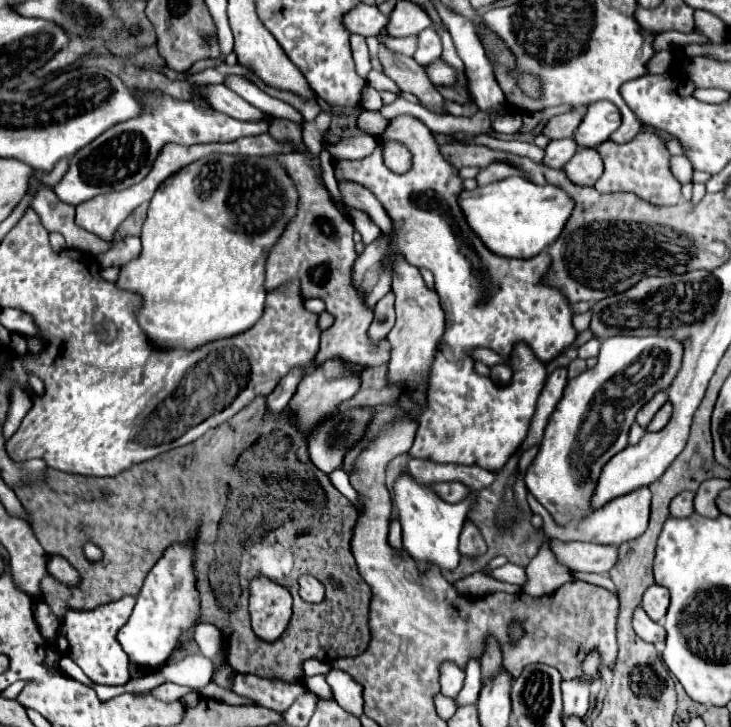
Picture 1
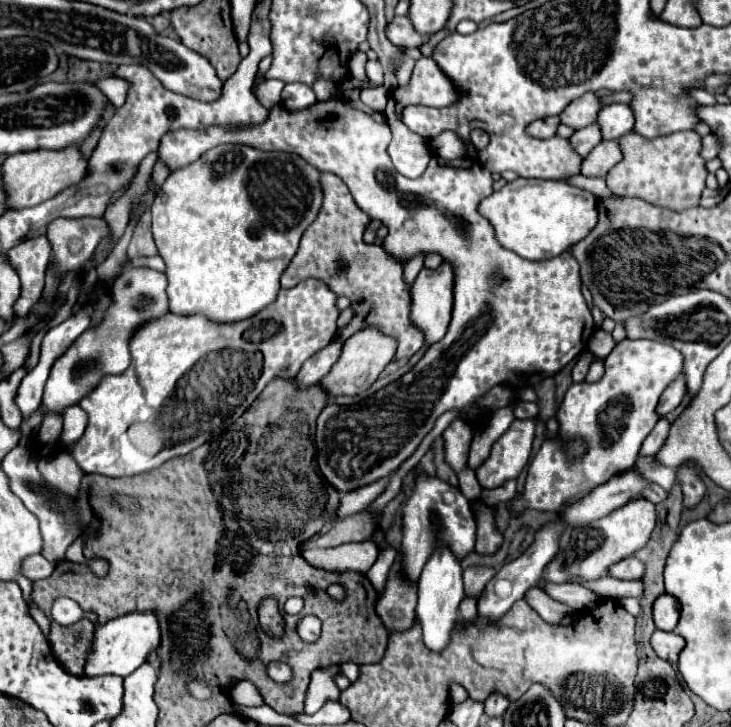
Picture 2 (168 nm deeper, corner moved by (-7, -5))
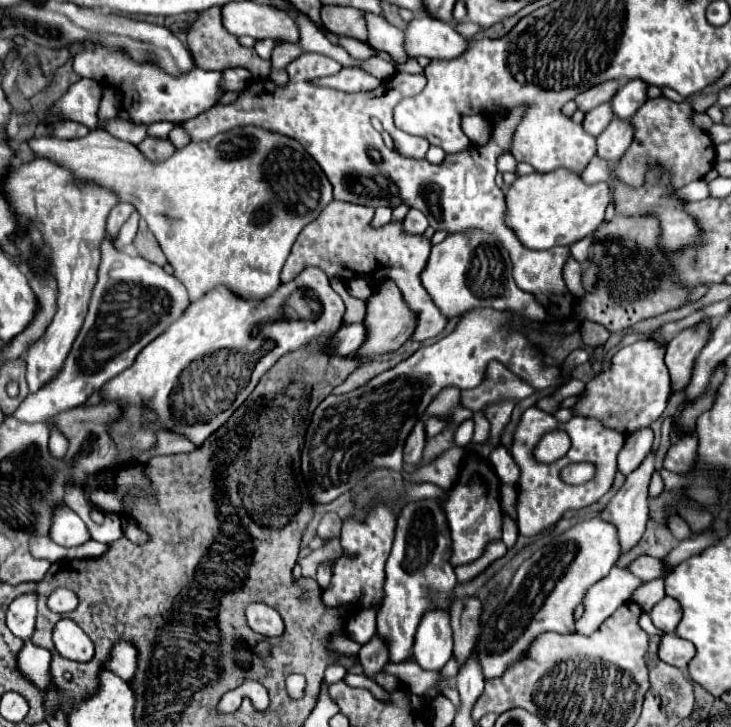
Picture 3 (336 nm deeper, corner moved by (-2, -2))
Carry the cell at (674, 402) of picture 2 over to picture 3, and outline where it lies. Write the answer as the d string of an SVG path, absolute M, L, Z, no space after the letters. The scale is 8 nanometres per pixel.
M683 330L669 342L665 364L669 368L673 392L687 388L687 384L691 382L695 358L705 344L707 344L707 330Z

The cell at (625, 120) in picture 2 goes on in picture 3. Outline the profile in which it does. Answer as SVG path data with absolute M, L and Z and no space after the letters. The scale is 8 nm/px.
M639 80L627 82L627 84L613 96L613 100L611 100L611 108L613 108L615 118L631 120L633 114L635 114L635 112L643 106L643 102L647 100L645 90L647 90L647 84L645 84L645 82L639 82Z

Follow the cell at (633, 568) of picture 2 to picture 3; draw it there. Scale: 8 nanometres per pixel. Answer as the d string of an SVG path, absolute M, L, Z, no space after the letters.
M639 556L627 566L627 570L641 580L653 580L657 576L663 576L663 560L651 556Z

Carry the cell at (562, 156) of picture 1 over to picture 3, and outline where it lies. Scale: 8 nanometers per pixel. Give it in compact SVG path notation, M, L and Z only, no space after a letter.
M605 104L605 106L597 106L595 110L587 112L585 114L585 120L583 120L583 130L591 136L599 136L611 122L611 106Z

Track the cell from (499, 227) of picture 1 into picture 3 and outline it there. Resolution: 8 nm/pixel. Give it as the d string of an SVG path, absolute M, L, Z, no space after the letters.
M553 170L547 174L533 172L519 176L505 192L505 224L515 232L519 242L531 250L549 250L553 246L571 246L591 236L605 218L609 204L609 188L605 184L587 186L579 174L569 170Z

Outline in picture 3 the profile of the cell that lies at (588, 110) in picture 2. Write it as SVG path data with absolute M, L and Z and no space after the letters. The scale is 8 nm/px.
M615 80L603 82L603 84L599 84L599 86L593 86L593 88L585 90L585 92L581 92L581 94L577 94L577 96L575 96L575 104L577 104L577 108L579 108L581 112L589 112L589 110L593 110L595 106L607 104L607 102L615 96L617 90L619 90L619 84L617 84Z

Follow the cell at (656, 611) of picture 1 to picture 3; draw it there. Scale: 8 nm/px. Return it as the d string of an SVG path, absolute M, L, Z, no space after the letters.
M665 596L663 600L659 600L659 602L653 606L653 610L651 610L649 616L651 616L653 624L655 624L661 632L671 634L671 632L675 632L679 620L681 620L681 606L679 606L679 602L677 602L675 598Z

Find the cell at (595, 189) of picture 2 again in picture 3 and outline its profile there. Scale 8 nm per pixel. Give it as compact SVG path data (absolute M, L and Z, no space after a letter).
M705 180L691 182L691 184L683 186L683 188L677 188L677 190L673 192L673 196L675 196L677 200L681 200L681 202L697 202L697 200L703 200L703 198L709 196L709 194L707 194L707 182L705 182Z

